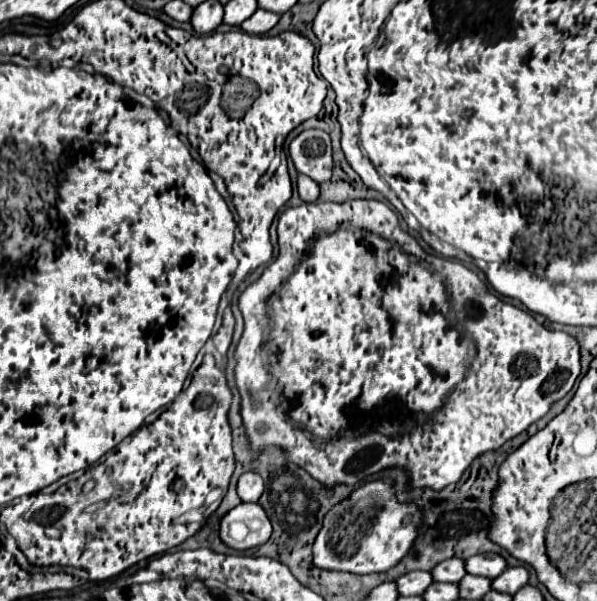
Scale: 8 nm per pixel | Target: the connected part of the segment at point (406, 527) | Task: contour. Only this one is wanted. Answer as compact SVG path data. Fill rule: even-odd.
M369 482L327 512L323 528L313 544L313 564L321 570L353 574L387 572L413 548L419 520L421 514L417 506L399 504L387 482Z

